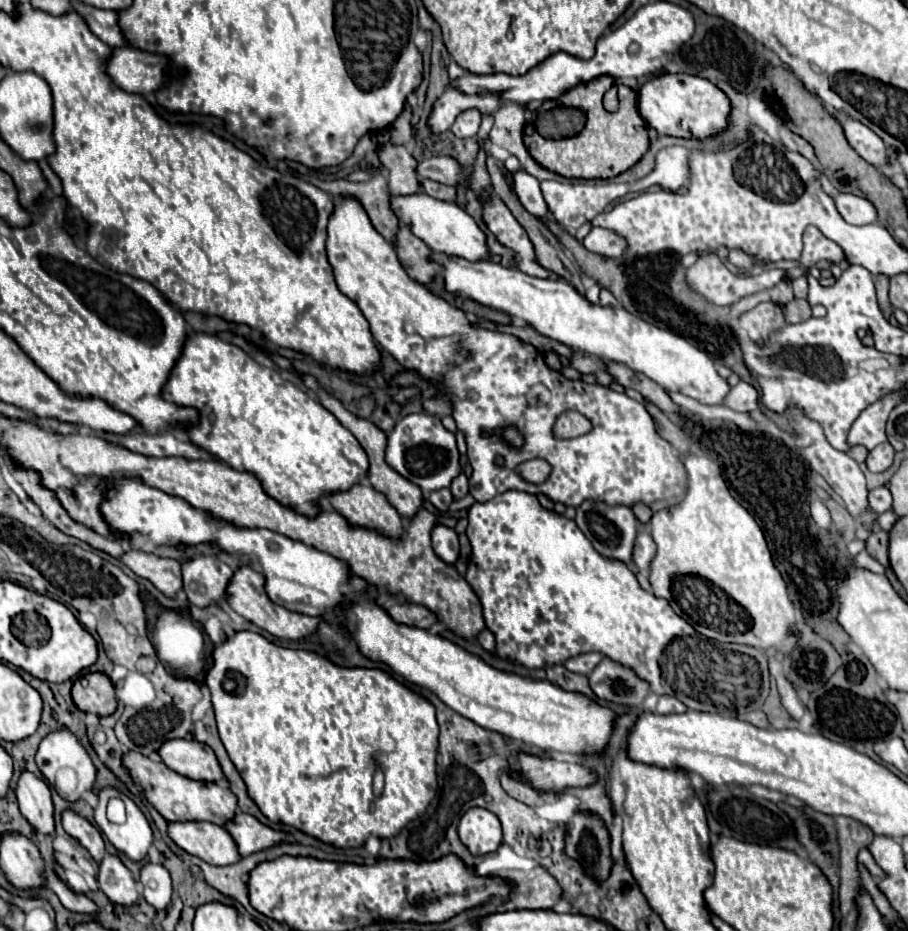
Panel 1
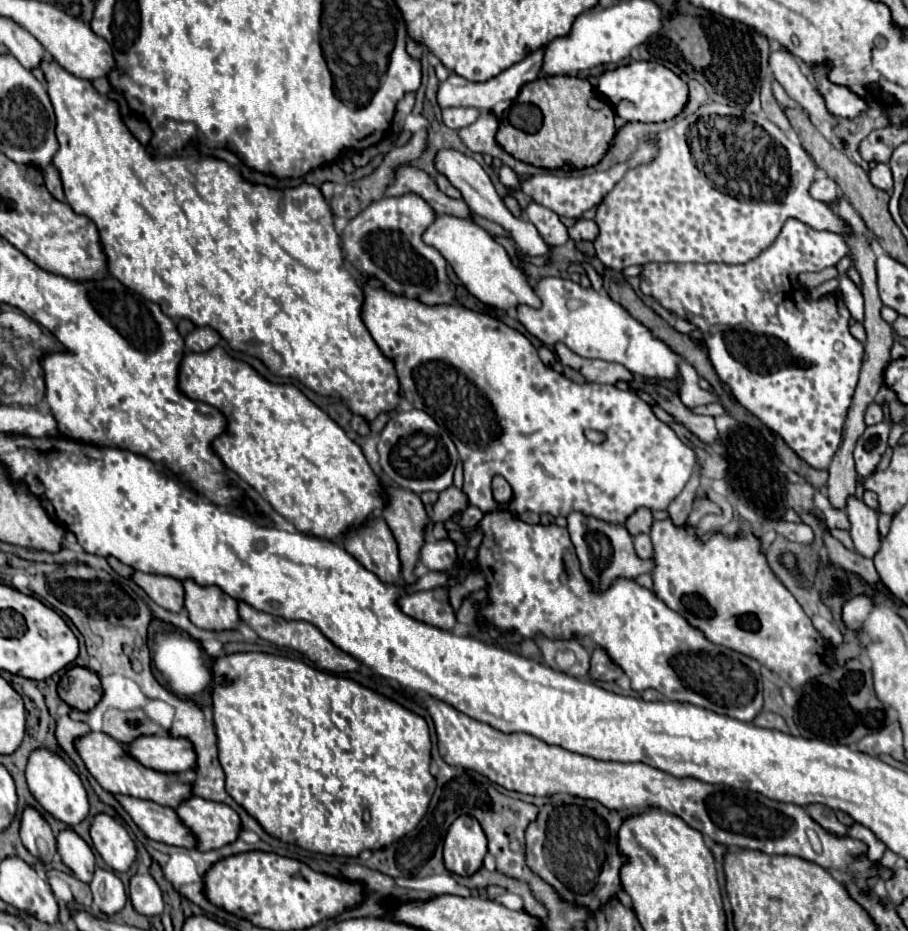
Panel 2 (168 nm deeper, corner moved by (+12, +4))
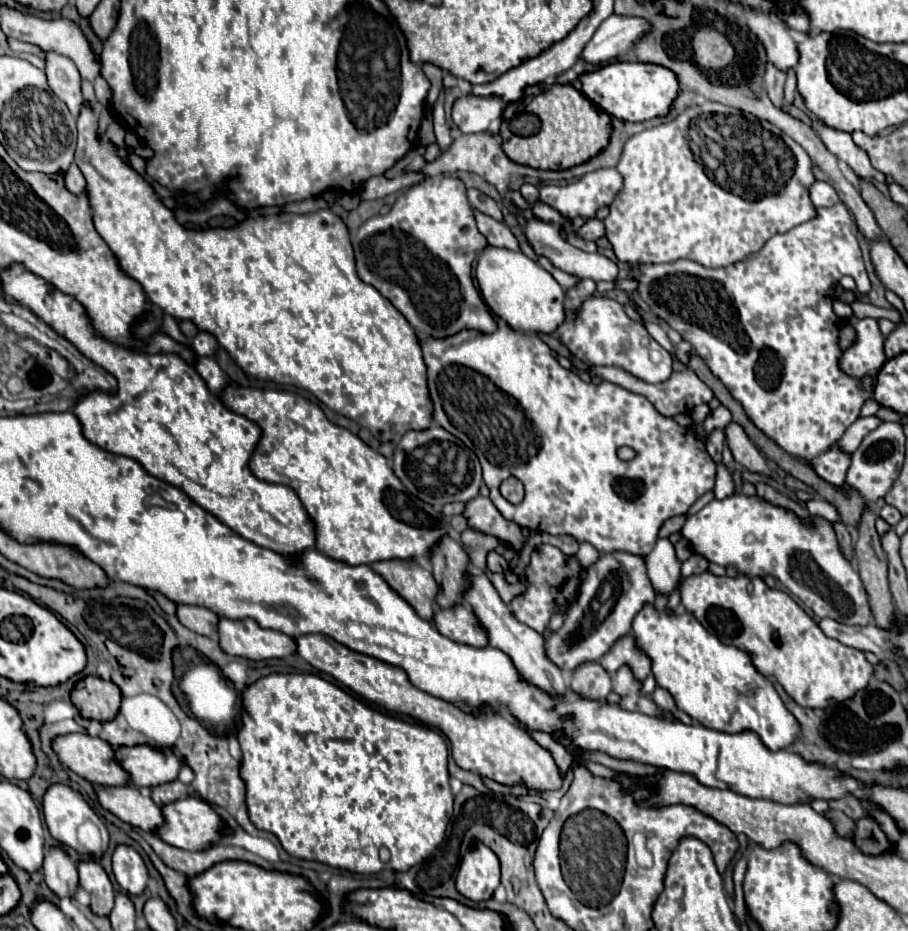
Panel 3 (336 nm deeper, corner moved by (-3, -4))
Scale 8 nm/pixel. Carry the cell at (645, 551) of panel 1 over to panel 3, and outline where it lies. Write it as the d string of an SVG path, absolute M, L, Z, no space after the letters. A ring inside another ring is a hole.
M659 539L655 549L645 557L647 577L655 593L671 595L681 585L681 561L669 539Z

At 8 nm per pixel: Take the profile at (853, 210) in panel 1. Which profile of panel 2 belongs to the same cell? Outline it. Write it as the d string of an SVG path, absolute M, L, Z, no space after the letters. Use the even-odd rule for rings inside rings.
M820 179L820 181L814 181L812 187L810 187L810 195L818 201L824 201L824 203L838 203L840 197L842 197L842 191L838 187L836 181L832 179Z

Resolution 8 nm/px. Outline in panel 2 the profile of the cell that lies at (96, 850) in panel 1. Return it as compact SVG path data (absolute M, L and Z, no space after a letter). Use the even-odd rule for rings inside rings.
M74 829L60 831L56 837L56 845L62 855L62 861L74 871L74 875L84 883L90 883L96 867L96 859L90 845Z

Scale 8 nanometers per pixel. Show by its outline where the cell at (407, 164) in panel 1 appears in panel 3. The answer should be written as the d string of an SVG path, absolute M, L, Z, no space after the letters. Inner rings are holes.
M475 211L475 219L477 219L479 231L487 237L489 245L501 247L501 249L509 249L509 251L521 251L519 249L519 241L515 239L515 235L509 231L509 227L505 223L495 221L489 215L483 215L479 211Z

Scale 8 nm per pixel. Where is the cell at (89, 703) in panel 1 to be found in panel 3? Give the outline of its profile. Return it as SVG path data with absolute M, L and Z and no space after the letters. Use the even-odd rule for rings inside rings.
M89 675L75 685L71 701L79 709L81 717L111 721L121 705L121 689L113 681L103 681L97 675Z

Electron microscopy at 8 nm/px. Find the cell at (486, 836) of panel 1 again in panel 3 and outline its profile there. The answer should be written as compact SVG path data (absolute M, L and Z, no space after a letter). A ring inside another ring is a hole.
M475 845L463 855L457 873L457 891L471 901L487 901L499 887L499 859L485 847Z

